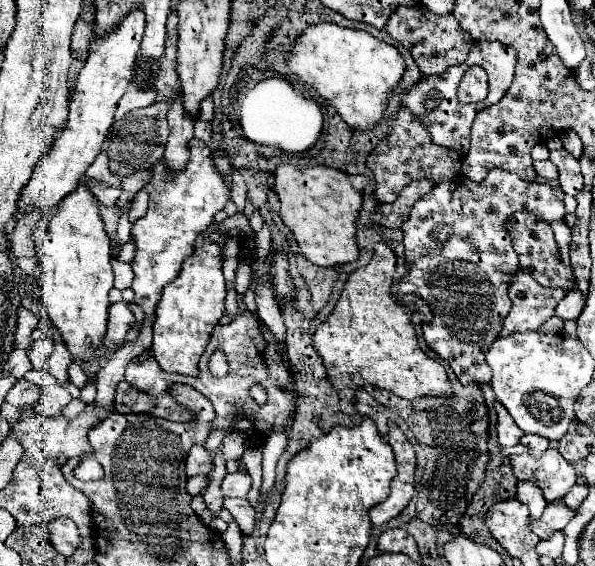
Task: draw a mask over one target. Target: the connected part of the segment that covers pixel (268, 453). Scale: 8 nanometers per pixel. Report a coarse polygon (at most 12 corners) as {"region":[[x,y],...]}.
{"region":[[287,431],[273,433],[263,445],[263,485],[259,501],[275,479],[275,465],[287,445]]}

